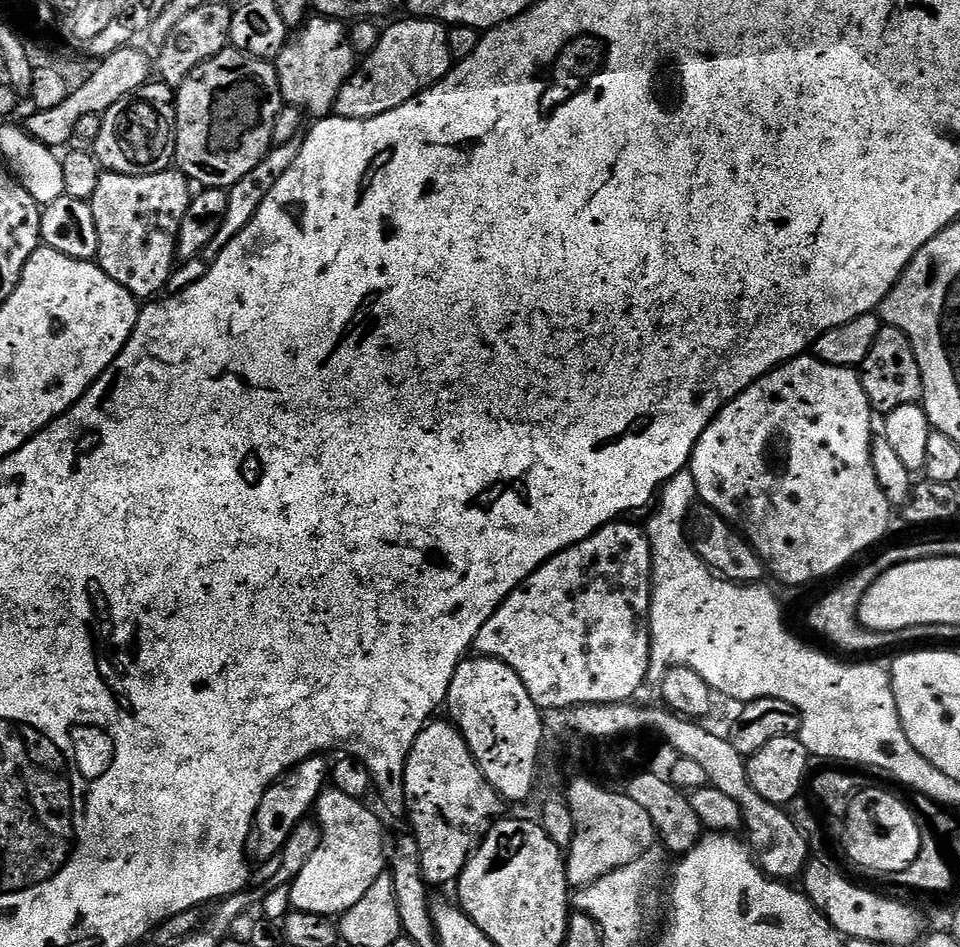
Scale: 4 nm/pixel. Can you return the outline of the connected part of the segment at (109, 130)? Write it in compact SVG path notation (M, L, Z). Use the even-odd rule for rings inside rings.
M149 82L102 113L94 155L101 169L141 176L169 171L176 158L176 98L173 89Z

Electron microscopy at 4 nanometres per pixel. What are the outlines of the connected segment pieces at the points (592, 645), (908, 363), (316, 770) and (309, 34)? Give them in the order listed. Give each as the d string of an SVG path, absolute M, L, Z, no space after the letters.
M624 522L605 524L590 538L551 556L537 572L530 574L530 578L523 580L520 586L500 603L499 610L488 619L486 626L482 626L478 634L475 651L481 656L493 656L513 668L518 678L522 678L530 698L541 710L571 710L578 704L623 704L631 701L635 697L632 695L648 680L648 660L652 656L652 638L648 635L648 615L652 609L652 547L648 544L648 533L641 525L639 528L636 524L620 523Z
M881 327L878 338L874 338L874 346L870 346L870 354L866 354L858 371L862 390L866 390L866 398L877 413L887 414L898 410L898 406L921 403L926 387L926 372L921 357L902 330Z
M323 755L306 758L281 776L276 783L271 784L266 794L262 794L262 802L258 802L258 810L254 814L254 822L248 835L249 857L257 856L257 861L263 862L277 855L290 838L291 832L306 820L309 815L307 812L313 811L316 800L320 793L325 791L330 780L330 764L324 760L327 759Z
M313 15L310 24L313 28L305 27L297 35L301 35L297 40L295 37L285 44L284 49L274 57L274 63L285 105L305 113L313 112L313 117L323 118L333 115L342 86L358 67L358 55L352 49L348 32L344 29L347 27L341 21L333 20L331 16Z

